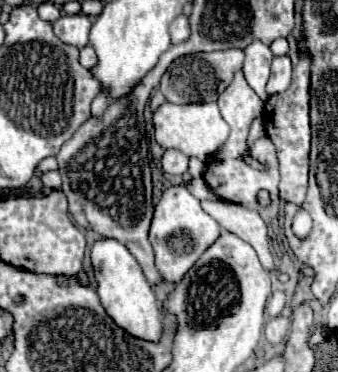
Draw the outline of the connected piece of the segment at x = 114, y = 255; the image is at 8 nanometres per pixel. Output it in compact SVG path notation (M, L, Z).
M101 238L91 248L91 264L97 280L97 294L105 312L113 318L117 326L129 332L135 338L157 342L163 332L161 324L161 308L153 294L151 284L143 276L143 270L135 256L115 238Z

